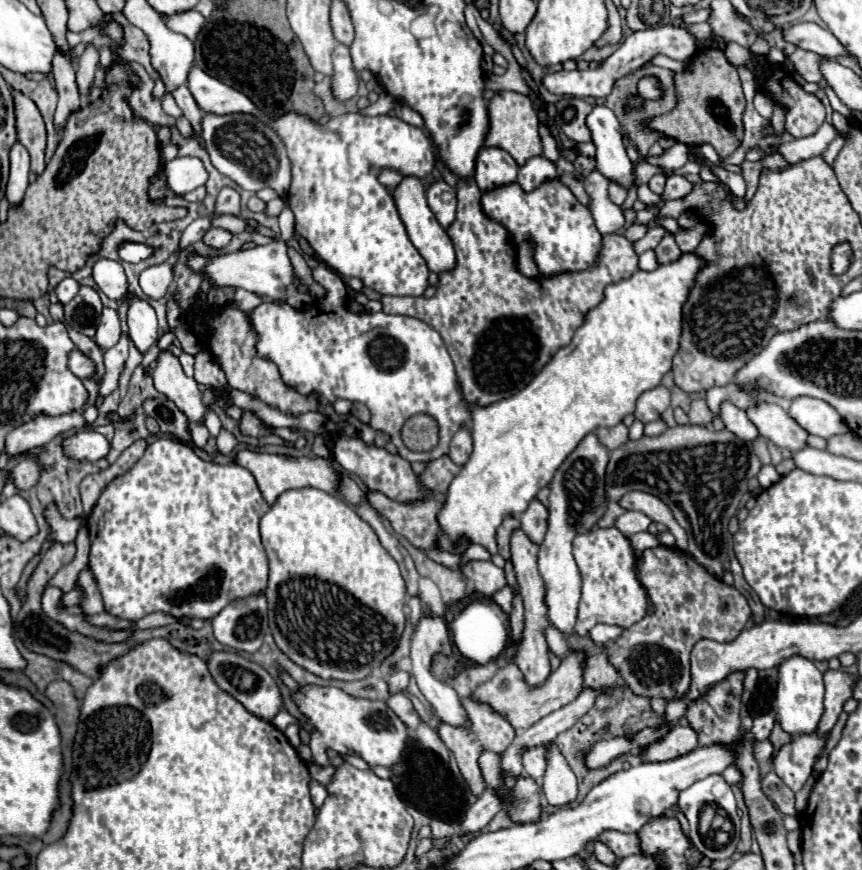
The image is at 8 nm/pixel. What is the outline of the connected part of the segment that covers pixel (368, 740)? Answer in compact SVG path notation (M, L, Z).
M308 684L304 688L298 686L298 690L292 692L292 700L296 702L298 710L308 718L312 728L316 728L310 740L312 758L316 764L328 766L326 750L334 750L338 754L358 754L370 766L380 764L386 768L390 768L402 758L408 732L406 732L406 726L386 706L384 700L354 698L354 696L348 696L340 688L314 686L314 684Z

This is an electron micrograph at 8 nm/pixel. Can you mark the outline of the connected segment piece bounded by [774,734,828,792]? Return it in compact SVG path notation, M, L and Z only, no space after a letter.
M802 734L780 748L774 758L774 772L790 786L790 790L798 792L804 786L816 760L820 758L820 748L824 748L826 740L828 736Z

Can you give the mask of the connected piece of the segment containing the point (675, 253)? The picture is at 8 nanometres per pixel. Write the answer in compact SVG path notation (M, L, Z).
M666 234L666 236L662 238L662 242L654 248L654 252L656 252L656 256L658 256L658 262L660 262L660 264L672 262L672 260L676 260L676 258L682 254L672 234Z

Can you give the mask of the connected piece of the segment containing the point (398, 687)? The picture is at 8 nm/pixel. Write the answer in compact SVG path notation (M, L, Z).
M398 668L396 672L392 672L392 676L388 678L390 694L396 694L396 692L402 692L402 690L406 690L406 686L408 686L408 680L410 680L410 674L408 674L408 670L402 670L402 668Z

